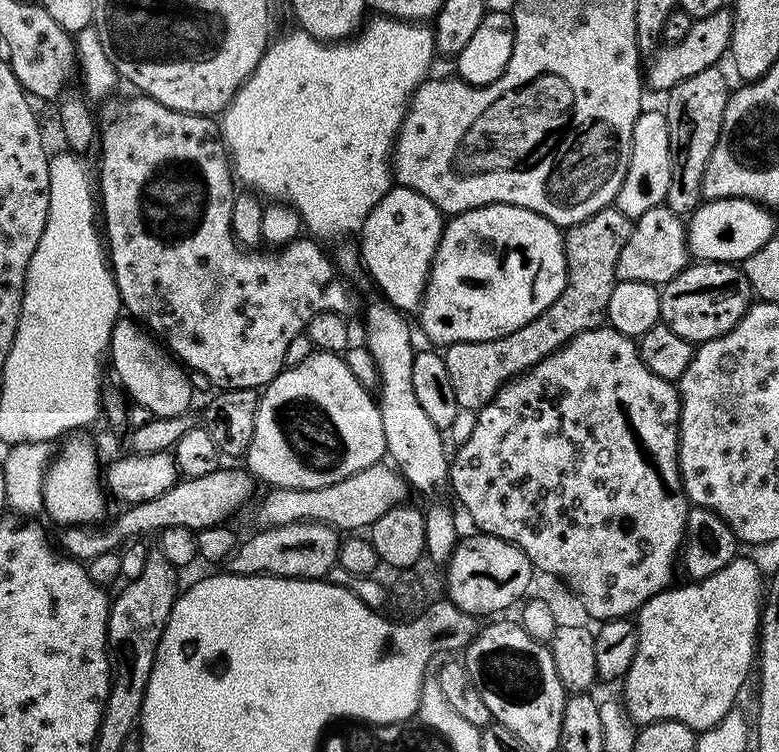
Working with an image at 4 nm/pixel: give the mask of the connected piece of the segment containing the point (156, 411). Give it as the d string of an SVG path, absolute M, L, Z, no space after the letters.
M131 317L116 321L109 340L109 361L119 380L133 399L132 402L147 409L153 417L185 415L192 400L192 384L187 371L169 354L168 350Z

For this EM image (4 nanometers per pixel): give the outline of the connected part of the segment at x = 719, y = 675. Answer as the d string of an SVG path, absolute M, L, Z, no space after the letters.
M735 558L728 562L724 568L716 573L710 574L704 580L695 582L685 582L681 588L669 586L664 591L659 592L657 596L651 596L647 602L640 607L638 615L635 617L636 633L638 634L638 650L634 654L634 662L630 666L628 675L622 681L624 687L624 696L622 703L629 712L633 723L637 726L662 722L663 720L673 720L682 722L686 726L703 730L712 728L722 718L726 718L728 712L737 707L736 699L740 696L740 691L744 688L744 683L748 680L748 671L752 672L754 661L757 659L757 632L760 631L760 620L762 611L760 611L760 568L752 560L741 560Z

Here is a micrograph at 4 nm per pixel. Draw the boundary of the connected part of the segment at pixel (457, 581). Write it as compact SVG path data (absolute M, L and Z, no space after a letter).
M475 535L465 540L463 537L453 550L452 557L446 561L447 599L474 617L492 618L504 614L511 604L519 605L525 599L524 591L532 584L534 569L530 558L526 558L524 551L510 541L500 540L497 536Z

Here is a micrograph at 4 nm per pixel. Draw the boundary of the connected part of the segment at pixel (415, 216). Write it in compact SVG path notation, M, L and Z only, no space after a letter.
M393 186L382 198L382 202L378 202L378 206L374 206L374 210L370 210L363 226L360 227L358 251L363 267L365 269L368 267L373 282L380 287L379 295L405 314L411 314L412 311L415 313L421 307L424 287L428 285L428 272L432 268L432 260L440 245L445 223L446 220L440 208L434 206L434 202L430 202L430 198L409 188Z

